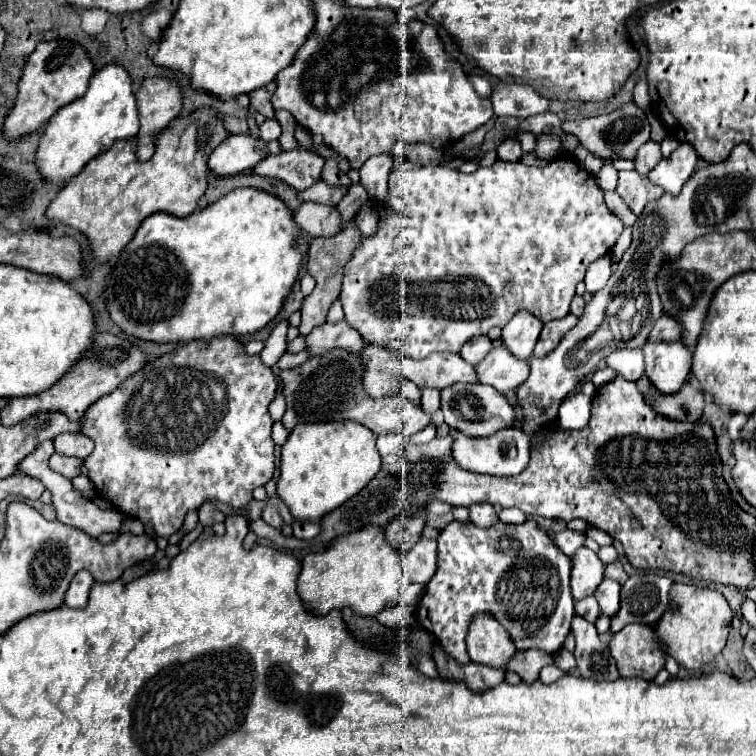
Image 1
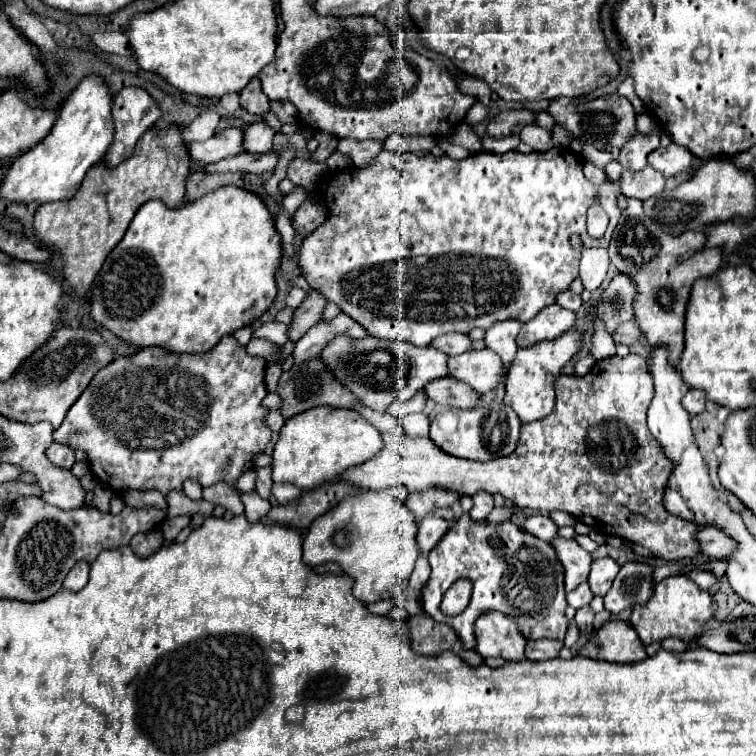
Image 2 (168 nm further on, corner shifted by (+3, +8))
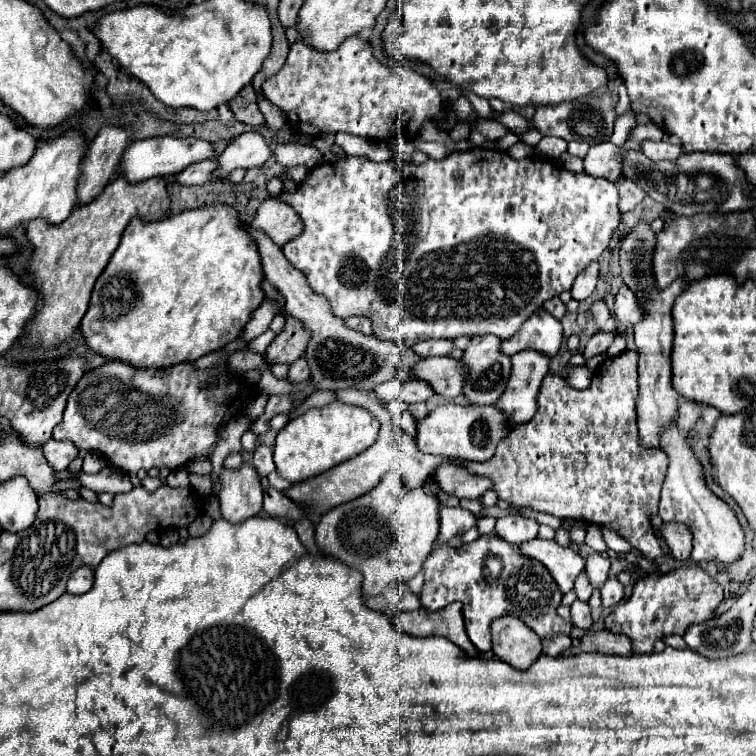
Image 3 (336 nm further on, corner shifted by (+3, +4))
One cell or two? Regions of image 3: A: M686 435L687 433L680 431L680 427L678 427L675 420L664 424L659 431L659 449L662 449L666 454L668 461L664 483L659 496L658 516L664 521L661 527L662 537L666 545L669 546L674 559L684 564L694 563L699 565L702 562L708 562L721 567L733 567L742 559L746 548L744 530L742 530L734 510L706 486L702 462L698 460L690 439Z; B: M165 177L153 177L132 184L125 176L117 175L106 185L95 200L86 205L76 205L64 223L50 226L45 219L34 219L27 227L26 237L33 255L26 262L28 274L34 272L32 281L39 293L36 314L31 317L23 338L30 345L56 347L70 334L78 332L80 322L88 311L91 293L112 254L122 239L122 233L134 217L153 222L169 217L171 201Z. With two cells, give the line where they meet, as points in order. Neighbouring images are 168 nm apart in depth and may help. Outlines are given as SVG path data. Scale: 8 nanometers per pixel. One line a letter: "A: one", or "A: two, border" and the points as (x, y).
A: two, border (664, 523), (678, 521), (683, 523), (691, 532), (692, 548), (686, 558), (686, 563)
B: one

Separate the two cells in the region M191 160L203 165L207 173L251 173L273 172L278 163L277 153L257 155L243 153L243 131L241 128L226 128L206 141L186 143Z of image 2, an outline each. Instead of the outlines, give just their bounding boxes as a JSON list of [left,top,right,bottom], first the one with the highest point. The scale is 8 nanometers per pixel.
[[186,128,243,165],[201,153,278,174]]

